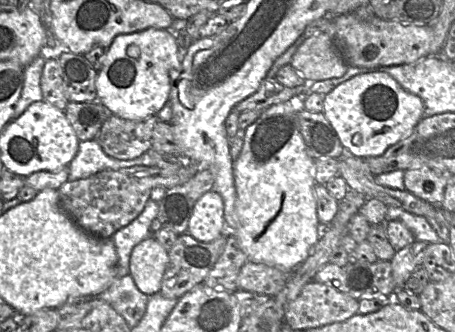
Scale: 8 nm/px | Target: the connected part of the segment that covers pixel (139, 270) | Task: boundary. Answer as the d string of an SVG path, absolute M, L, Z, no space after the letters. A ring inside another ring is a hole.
M149 237L132 250L130 275L137 287L148 296L160 292L168 264L168 251L153 237Z

